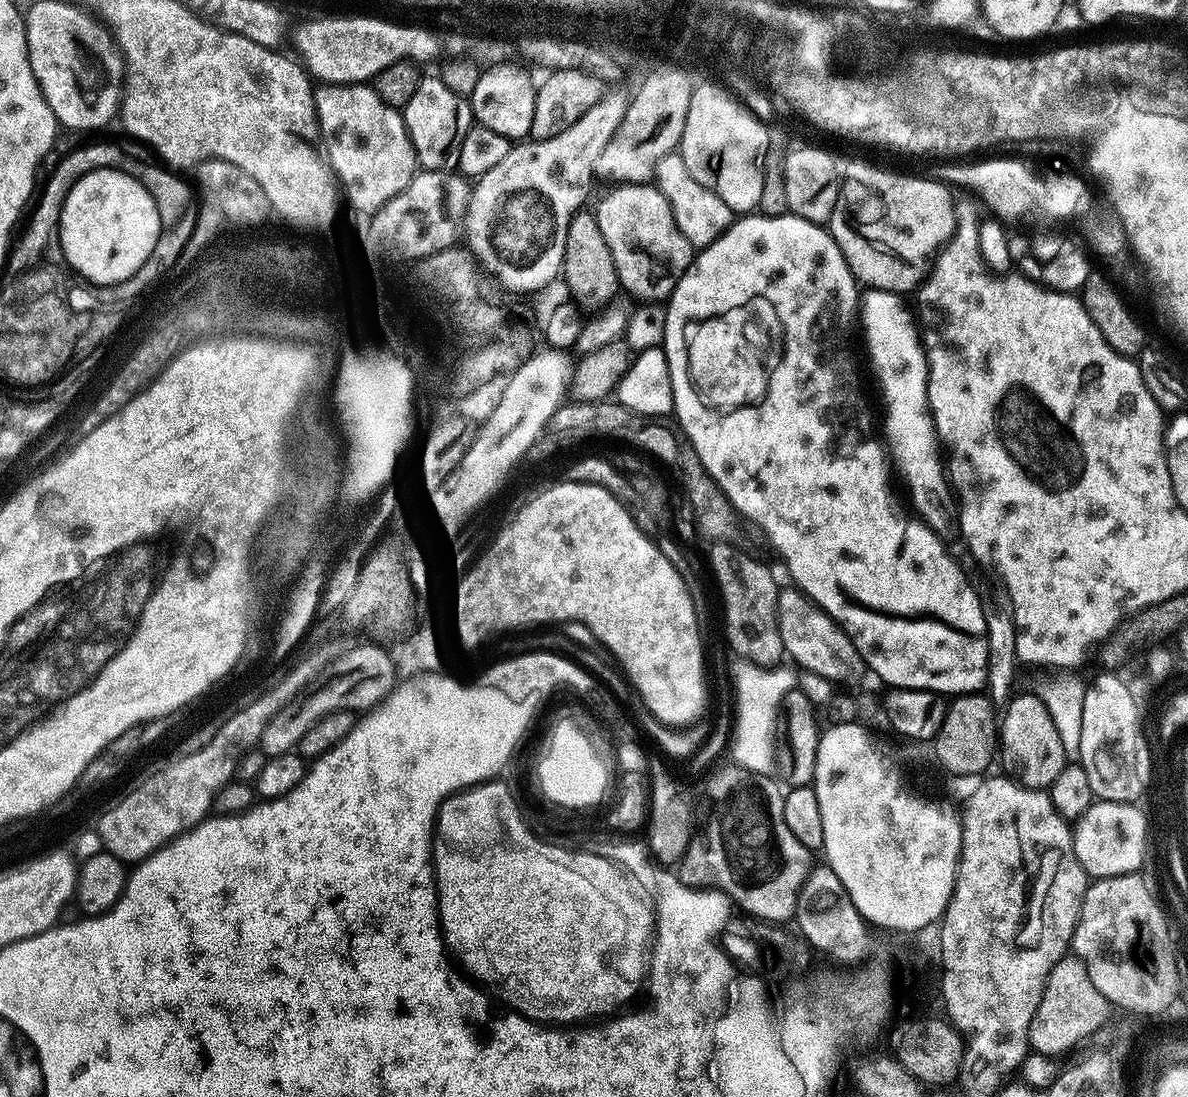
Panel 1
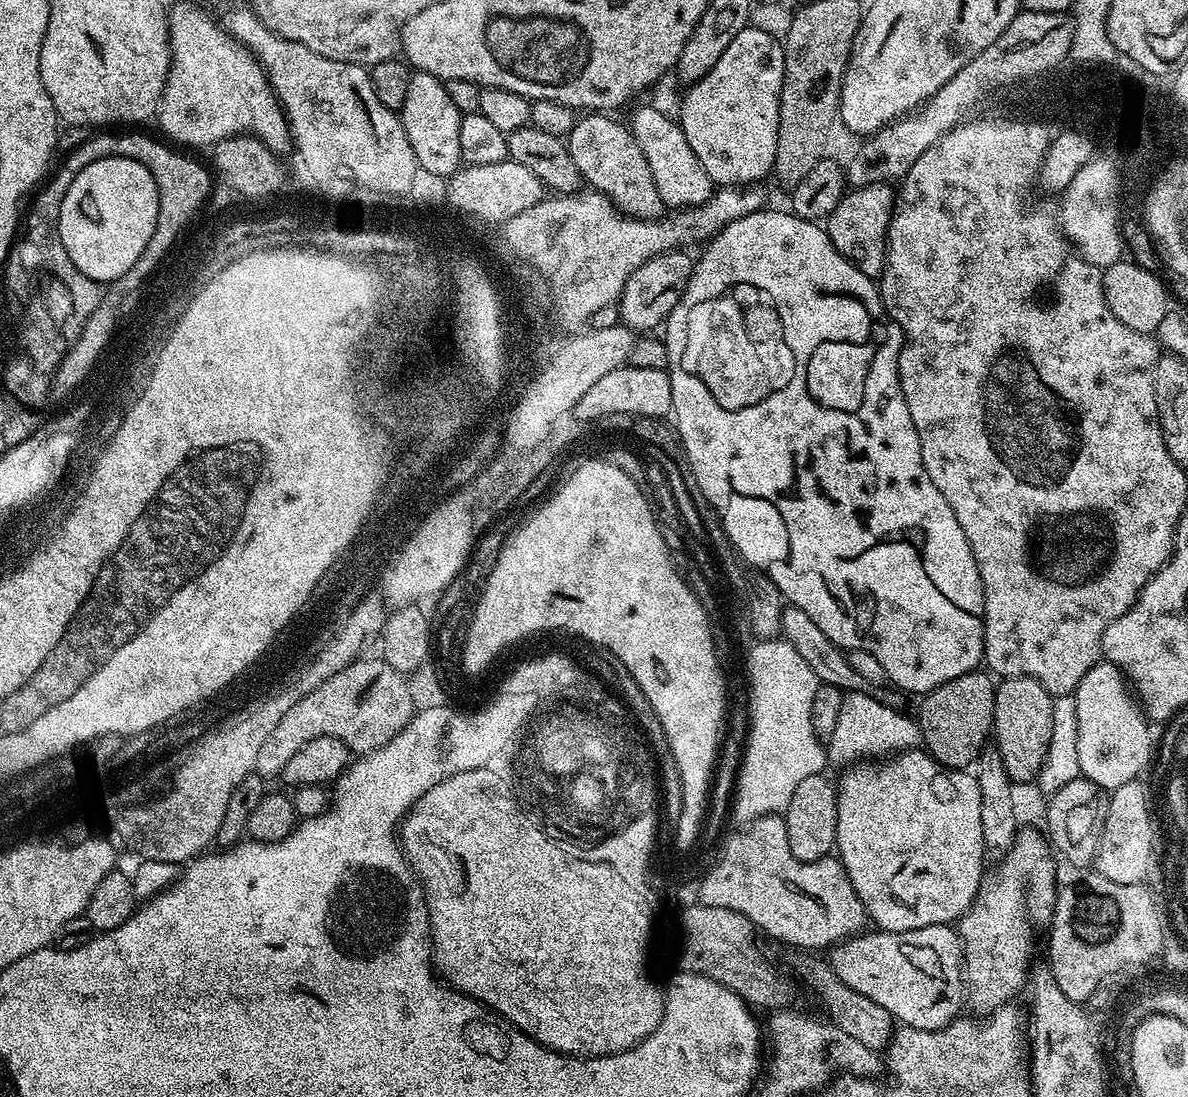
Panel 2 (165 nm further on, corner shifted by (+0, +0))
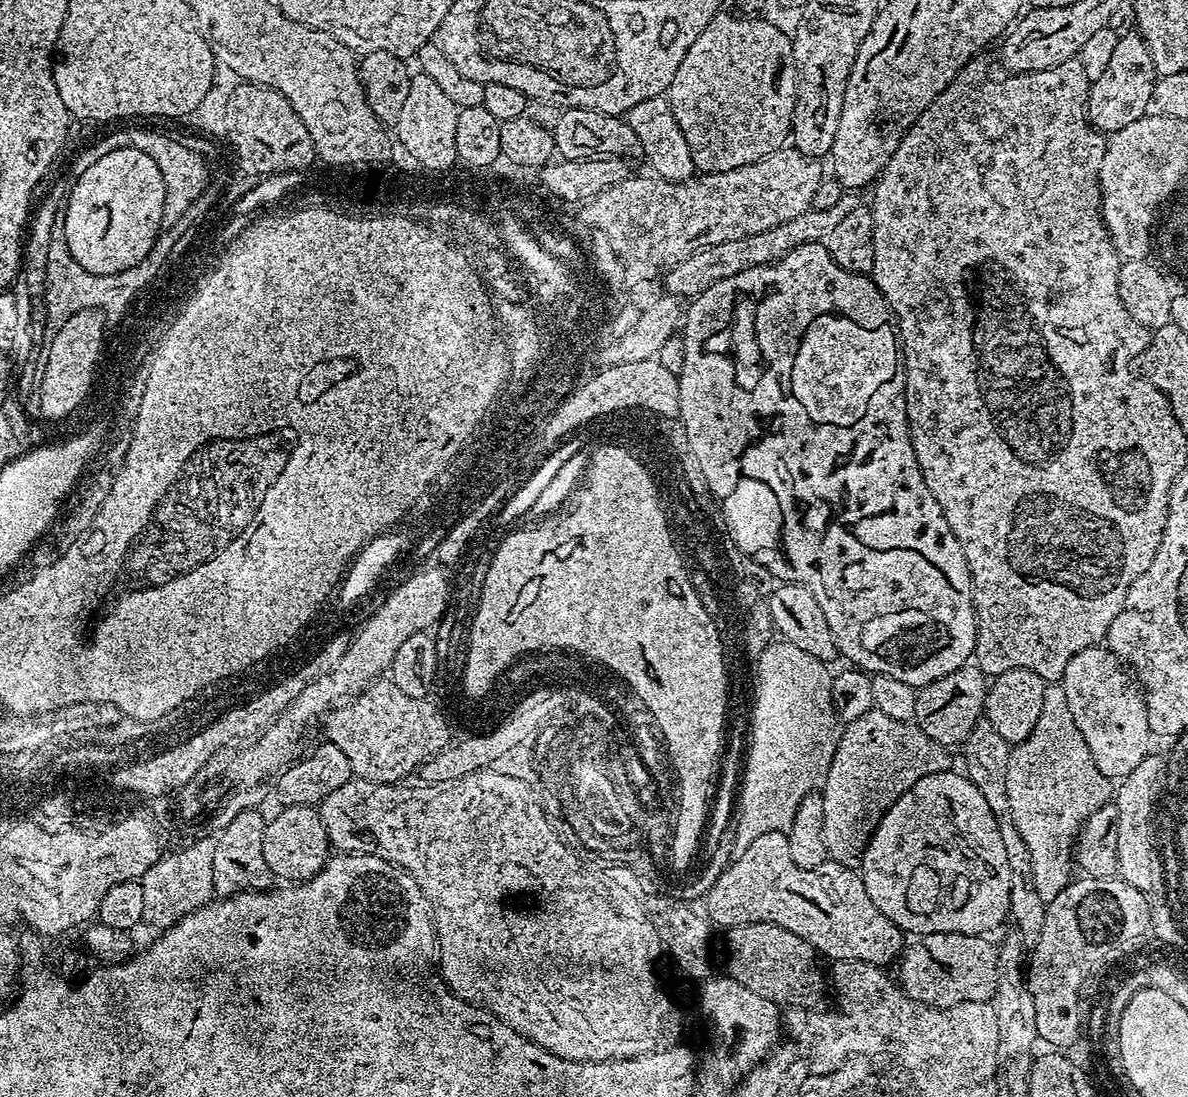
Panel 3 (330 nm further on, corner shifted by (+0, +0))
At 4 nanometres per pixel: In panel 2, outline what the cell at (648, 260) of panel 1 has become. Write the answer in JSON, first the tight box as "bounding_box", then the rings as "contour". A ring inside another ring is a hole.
{"bounding_box":[566,114,665,220],"contour":[[[584,114],[568,131],[566,143],[570,158],[574,158],[574,166],[578,166],[580,179],[585,185],[607,196],[616,209],[626,216],[634,216],[638,220],[654,220],[665,215],[662,194],[658,194],[658,186],[654,186],[654,174],[650,174],[650,166],[646,166],[646,154],[638,150],[638,142],[632,137],[632,129],[627,123],[619,124],[608,114]]]}

